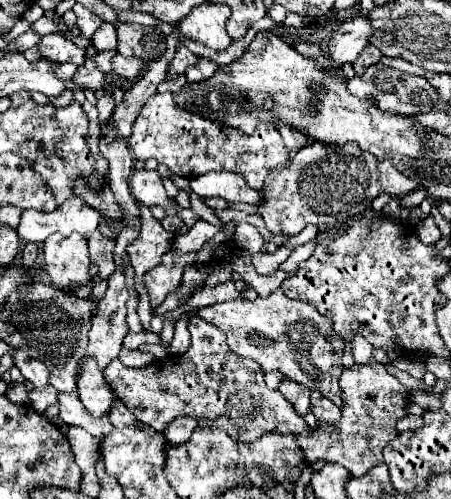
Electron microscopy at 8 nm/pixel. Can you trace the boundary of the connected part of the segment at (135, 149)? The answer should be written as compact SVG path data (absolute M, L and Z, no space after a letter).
M173 92L157 94L143 106L133 124L131 140L127 140L127 144L131 142L131 152L137 160L155 158L157 162L165 162L173 174L185 178L193 178L209 170L231 170L243 174L247 184L255 190L263 190L265 186L265 178L259 176L271 174L273 168L289 160L289 151L273 124L261 122L254 134L249 136L239 129L205 120L199 114L175 106Z

